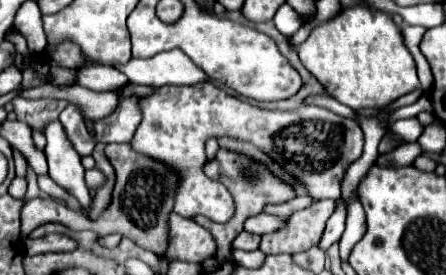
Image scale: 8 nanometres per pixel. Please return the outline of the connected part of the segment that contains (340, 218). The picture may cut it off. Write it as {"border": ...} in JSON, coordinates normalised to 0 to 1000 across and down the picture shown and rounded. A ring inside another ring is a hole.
{"border":[[[760,727],[760,749],[756,749],[756,764],[747,771],[747,785],[733,800],[729,844],[724,844],[724,858],[720,858],[720,873],[715,873],[711,895],[715,895],[720,909],[733,909],[747,880],[760,880],[769,836],[774,836],[774,749],[769,749],[769,735]]]}

